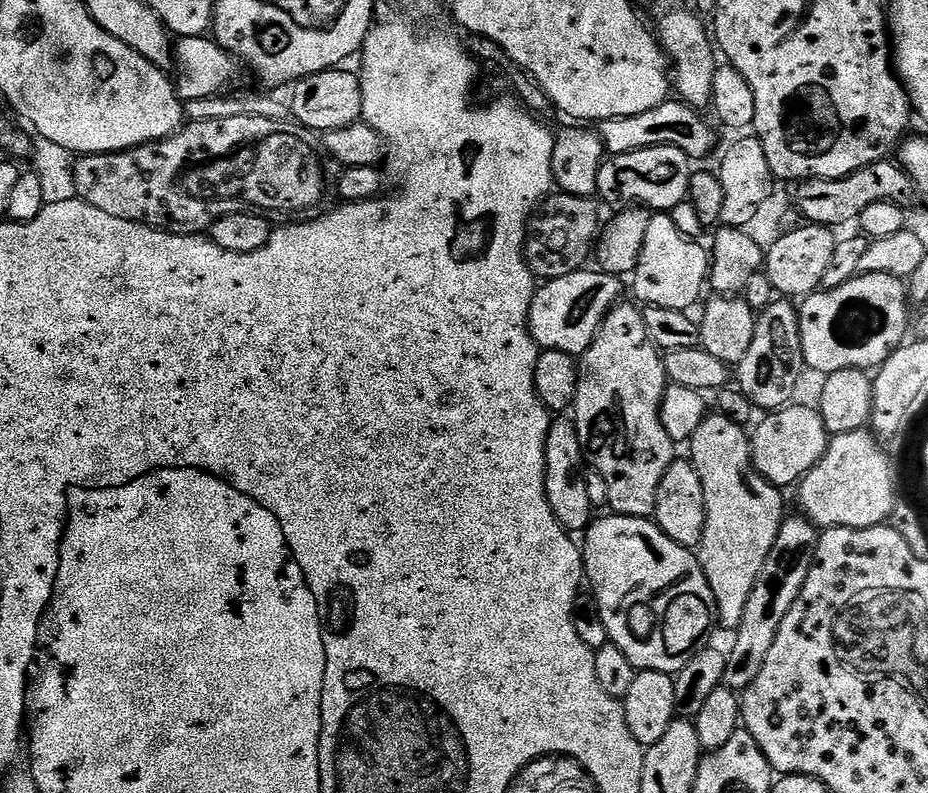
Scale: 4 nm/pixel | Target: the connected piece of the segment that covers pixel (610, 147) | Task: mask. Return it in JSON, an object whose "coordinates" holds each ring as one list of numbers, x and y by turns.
{"coordinates":[[669,98,663,104,654,106,654,110,646,110,646,114,633,116,615,116,609,120,601,120,598,133,605,149,612,156,621,156,634,150,653,148,654,146,670,146,682,150,693,161,700,160,712,152,716,144,716,132,703,120,701,113,690,105,676,98]]}

